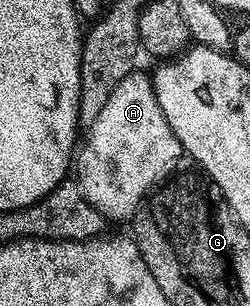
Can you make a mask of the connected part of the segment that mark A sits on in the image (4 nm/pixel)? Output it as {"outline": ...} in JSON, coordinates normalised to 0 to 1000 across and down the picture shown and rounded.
{"outline":[[[540,225],[468,275],[396,363],[396,379],[348,422],[344,441],[348,461],[340,474],[328,471],[300,526],[308,595],[336,650],[424,719],[448,725],[504,725],[532,712],[596,624],[704,556],[704,533],[732,507],[720,461],[636,356],[608,255],[584,235],[564,235],[564,225]]]}

